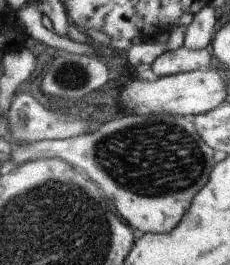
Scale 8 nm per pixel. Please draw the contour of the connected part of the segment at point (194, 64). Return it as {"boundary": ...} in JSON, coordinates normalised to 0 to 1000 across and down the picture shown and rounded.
{"boundary":[[[787,174],[761,189],[700,200],[661,226],[652,260],[674,287],[726,287],[761,275],[800,275],[909,253],[926,219],[904,181],[809,185]]]}

